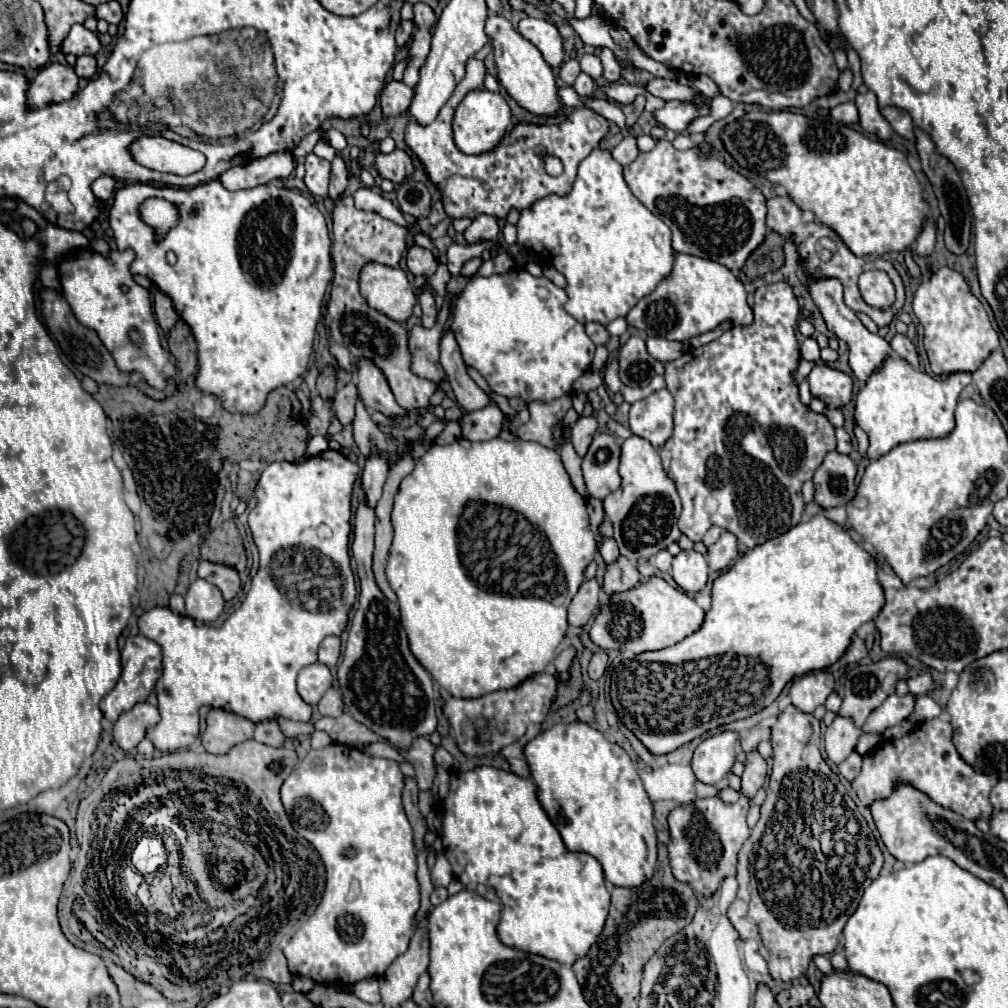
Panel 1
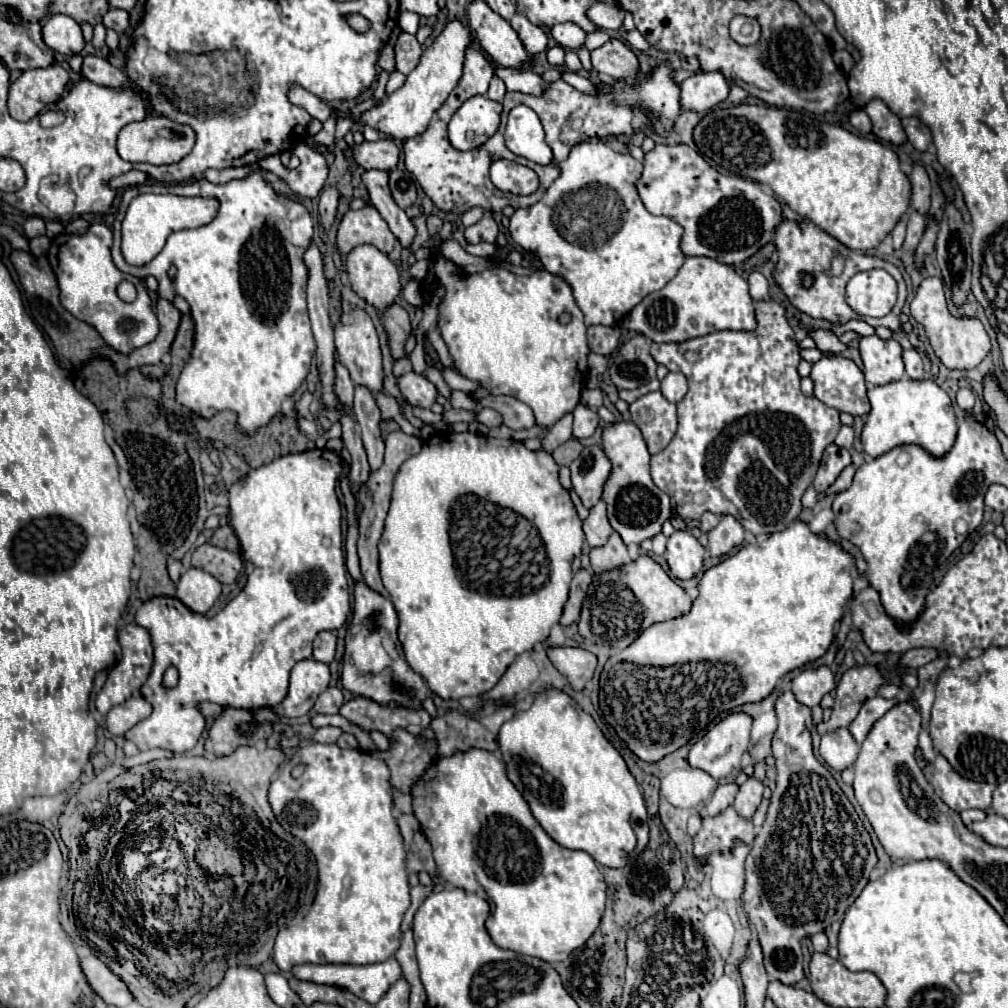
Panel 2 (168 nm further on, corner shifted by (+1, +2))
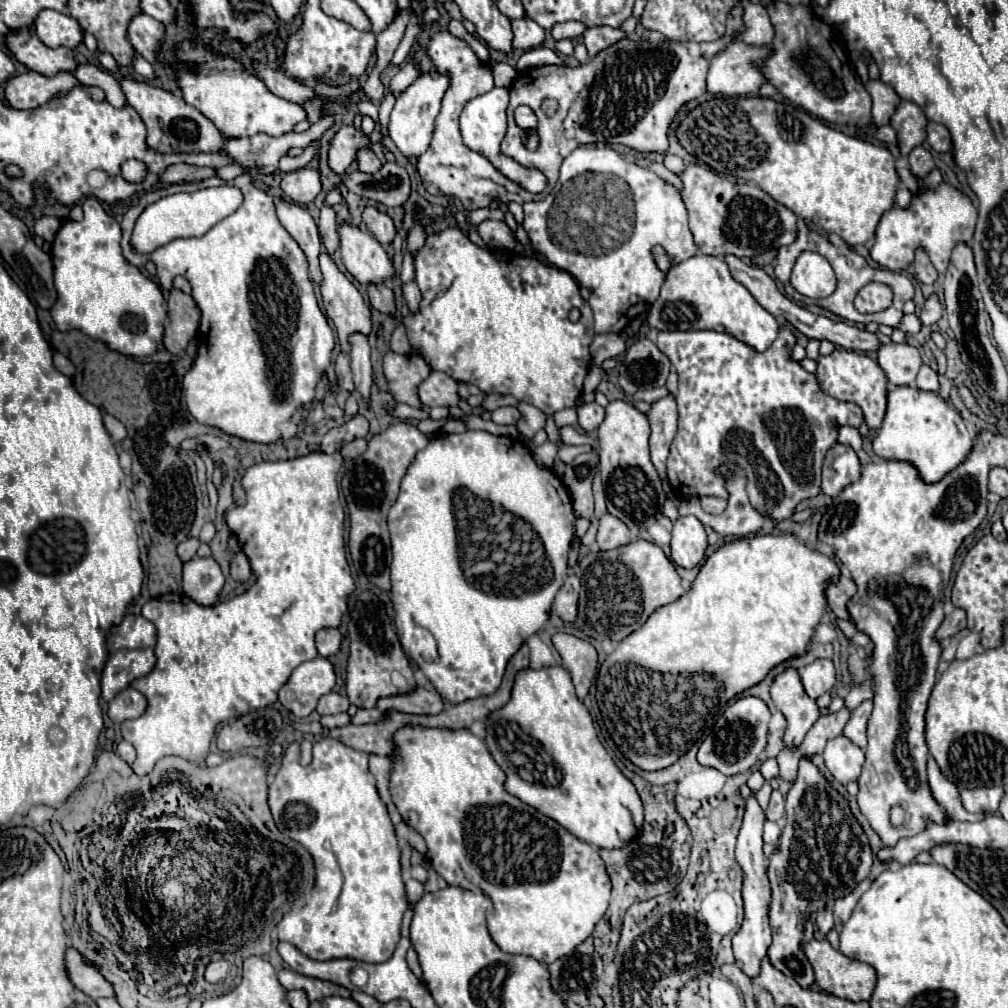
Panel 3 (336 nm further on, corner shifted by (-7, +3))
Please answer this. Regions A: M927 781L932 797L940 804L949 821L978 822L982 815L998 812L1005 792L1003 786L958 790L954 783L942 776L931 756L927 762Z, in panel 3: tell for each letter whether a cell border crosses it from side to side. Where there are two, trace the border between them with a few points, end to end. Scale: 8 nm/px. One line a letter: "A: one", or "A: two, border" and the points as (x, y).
A: two, border (959, 790), (961, 804), (970, 812), (981, 815)

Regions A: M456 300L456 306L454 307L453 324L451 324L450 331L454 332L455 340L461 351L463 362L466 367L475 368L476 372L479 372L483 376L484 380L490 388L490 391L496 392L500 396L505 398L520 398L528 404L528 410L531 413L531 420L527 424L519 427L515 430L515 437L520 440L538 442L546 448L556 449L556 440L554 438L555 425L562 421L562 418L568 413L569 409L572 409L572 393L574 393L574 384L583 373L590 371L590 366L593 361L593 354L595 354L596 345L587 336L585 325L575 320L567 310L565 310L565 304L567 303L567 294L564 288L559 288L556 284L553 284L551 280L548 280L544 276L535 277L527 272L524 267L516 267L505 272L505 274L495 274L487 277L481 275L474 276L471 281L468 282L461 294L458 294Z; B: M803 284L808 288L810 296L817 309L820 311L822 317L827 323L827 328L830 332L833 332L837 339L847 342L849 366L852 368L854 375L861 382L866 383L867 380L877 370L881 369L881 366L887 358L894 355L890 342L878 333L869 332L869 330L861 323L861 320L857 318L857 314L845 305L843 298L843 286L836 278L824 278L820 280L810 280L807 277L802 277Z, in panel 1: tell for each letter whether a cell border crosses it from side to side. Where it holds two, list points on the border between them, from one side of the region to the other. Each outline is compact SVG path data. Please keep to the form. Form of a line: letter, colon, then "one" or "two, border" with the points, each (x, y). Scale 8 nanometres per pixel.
A: two, border (571, 395), (563, 394), (548, 402), (531, 401), (528, 405)
B: one

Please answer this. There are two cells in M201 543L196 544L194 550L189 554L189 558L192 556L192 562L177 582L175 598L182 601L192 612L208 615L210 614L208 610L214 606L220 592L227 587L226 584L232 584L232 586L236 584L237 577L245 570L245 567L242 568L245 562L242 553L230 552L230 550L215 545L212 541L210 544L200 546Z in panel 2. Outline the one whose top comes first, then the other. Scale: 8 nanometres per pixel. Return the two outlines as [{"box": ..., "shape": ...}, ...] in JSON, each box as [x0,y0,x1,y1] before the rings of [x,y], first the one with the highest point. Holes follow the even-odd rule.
[{"box":[189,544,245,587],"shape":[[[196,544],[194,550],[189,554],[192,556],[192,562],[189,566],[204,570],[204,572],[214,576],[220,585],[227,587],[226,584],[236,584],[237,577],[245,570],[242,553],[230,552],[224,548],[210,544]]]},{"box":[175,566,225,615],"shape":[[[188,566],[177,582],[175,598],[182,601],[192,612],[208,615],[208,610],[214,606],[222,590],[225,590],[224,586],[214,576]]]}]

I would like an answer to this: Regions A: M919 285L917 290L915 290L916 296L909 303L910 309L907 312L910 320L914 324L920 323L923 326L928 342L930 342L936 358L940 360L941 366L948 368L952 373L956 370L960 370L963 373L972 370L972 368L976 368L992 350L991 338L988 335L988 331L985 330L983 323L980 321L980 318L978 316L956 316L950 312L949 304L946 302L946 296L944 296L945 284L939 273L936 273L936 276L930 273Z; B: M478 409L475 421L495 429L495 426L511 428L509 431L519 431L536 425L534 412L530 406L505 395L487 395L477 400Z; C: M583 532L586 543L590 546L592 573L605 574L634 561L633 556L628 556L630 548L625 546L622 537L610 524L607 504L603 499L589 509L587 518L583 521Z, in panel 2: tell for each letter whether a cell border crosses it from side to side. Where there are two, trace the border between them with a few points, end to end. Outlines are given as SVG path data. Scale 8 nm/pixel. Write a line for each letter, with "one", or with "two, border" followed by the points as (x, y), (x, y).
A: one
B: two, border (480, 408), (491, 407), (494, 409), (501, 416), (503, 425)
C: two, border (615, 531), (606, 543), (590, 549)

